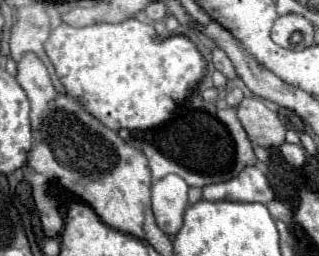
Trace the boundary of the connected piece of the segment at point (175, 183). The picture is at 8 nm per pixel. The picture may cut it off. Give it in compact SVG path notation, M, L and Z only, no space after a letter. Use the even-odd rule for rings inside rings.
M167 175L153 183L153 215L165 235L181 229L187 207L187 183L179 175Z

